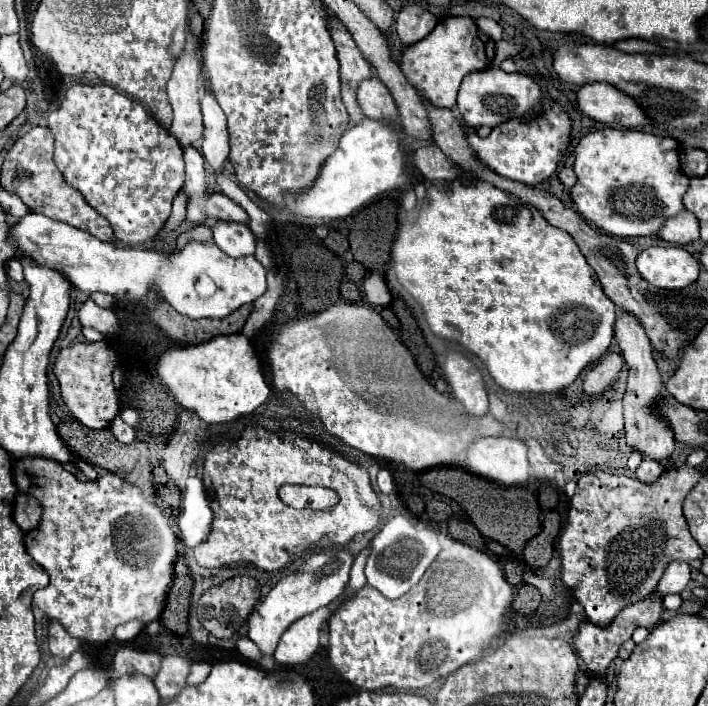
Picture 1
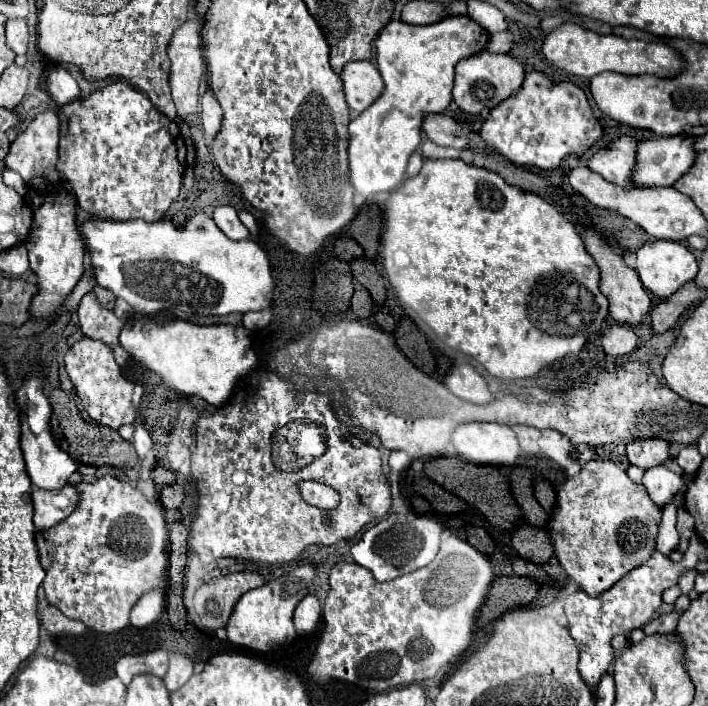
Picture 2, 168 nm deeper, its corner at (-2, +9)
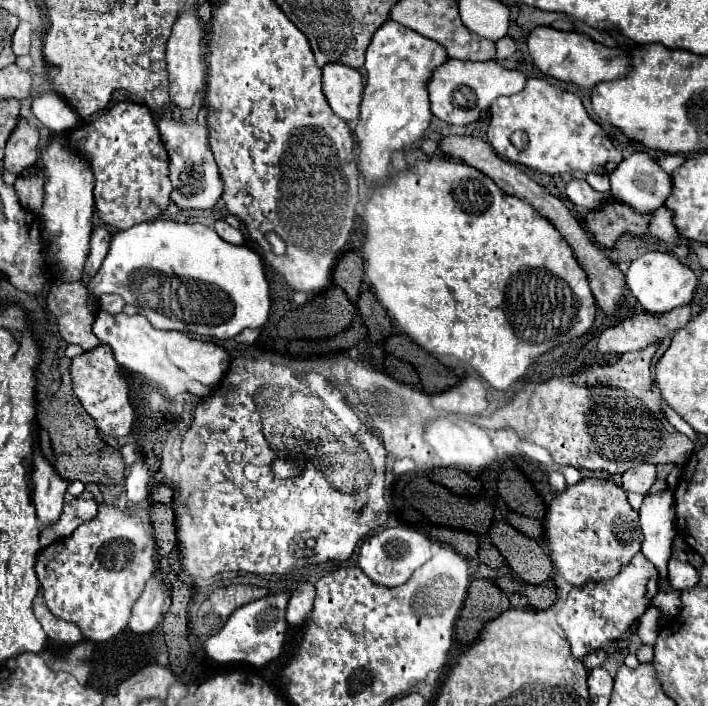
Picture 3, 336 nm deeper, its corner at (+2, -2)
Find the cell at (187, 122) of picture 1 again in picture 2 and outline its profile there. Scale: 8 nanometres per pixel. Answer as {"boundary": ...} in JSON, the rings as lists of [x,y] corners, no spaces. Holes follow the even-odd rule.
{"boundary":[[[186,21],[172,37],[170,47],[168,47],[168,55],[172,61],[172,69],[170,69],[170,87],[172,87],[172,97],[176,103],[176,111],[178,111],[178,121],[184,123],[186,117],[198,113],[198,85],[200,85],[200,77],[204,75],[206,63],[204,63],[204,55],[202,55],[202,37],[200,37],[200,23],[194,21]]]}

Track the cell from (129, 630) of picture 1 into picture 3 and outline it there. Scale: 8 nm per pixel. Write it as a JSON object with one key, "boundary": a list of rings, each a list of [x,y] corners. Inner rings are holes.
{"boundary":[[[150,578],[140,598],[134,602],[132,618],[128,622],[130,630],[136,634],[146,634],[154,630],[162,618],[162,606],[164,606],[162,584],[156,578]]]}

